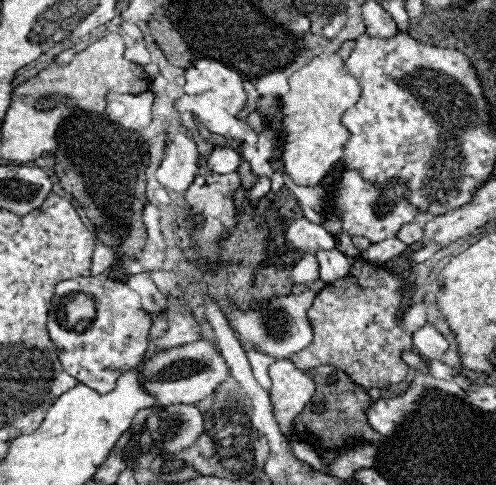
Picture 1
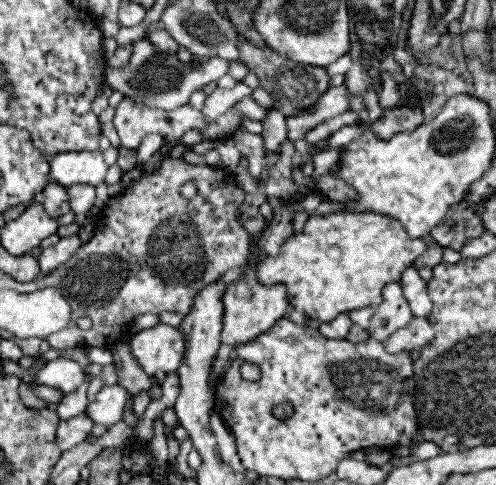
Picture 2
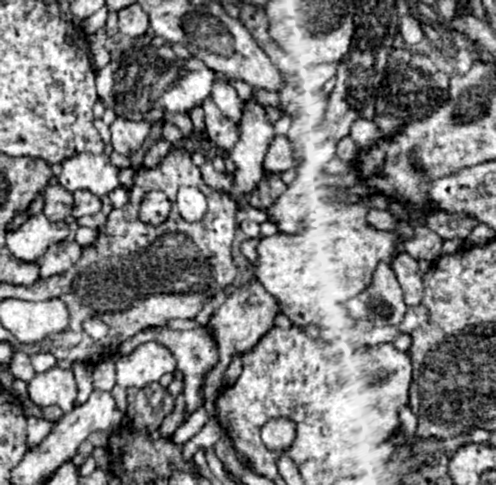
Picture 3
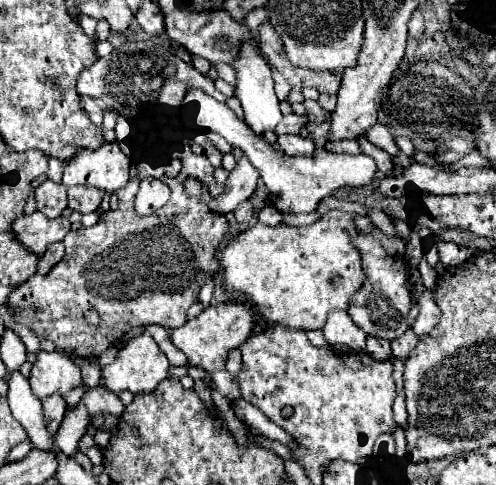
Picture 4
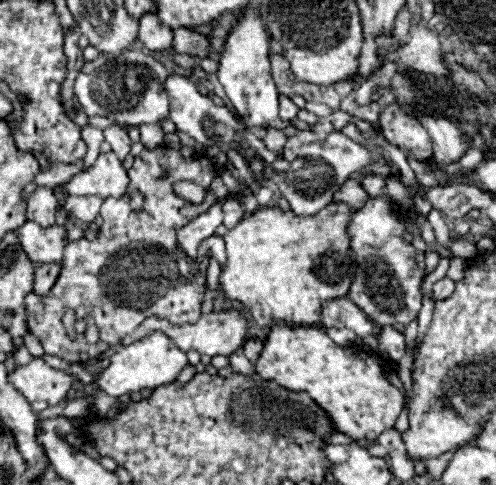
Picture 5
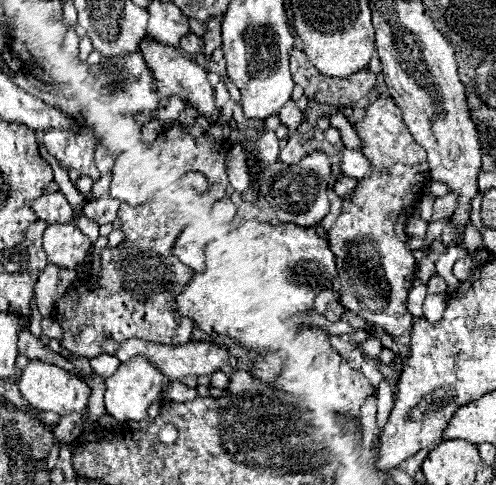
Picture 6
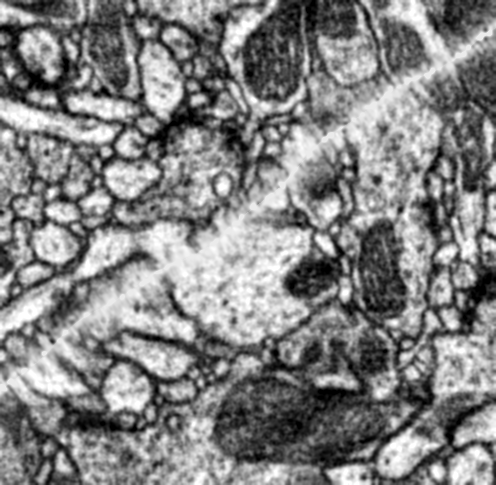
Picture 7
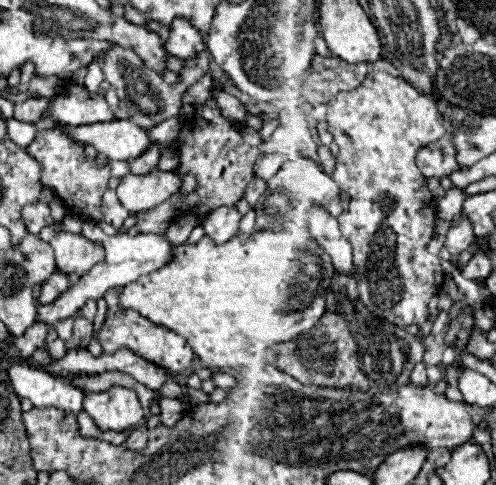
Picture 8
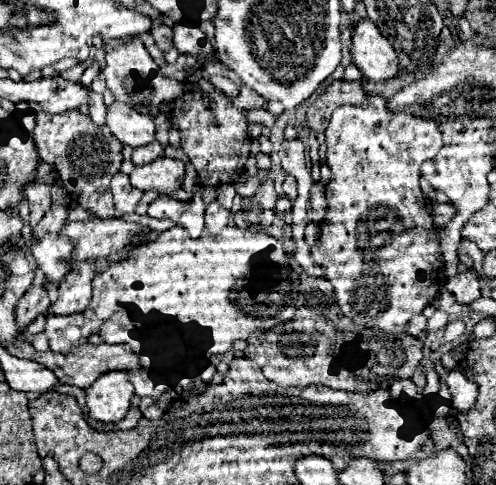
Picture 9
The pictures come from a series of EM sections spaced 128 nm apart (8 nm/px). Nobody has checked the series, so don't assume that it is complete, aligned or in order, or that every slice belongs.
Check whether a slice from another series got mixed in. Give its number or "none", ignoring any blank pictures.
1

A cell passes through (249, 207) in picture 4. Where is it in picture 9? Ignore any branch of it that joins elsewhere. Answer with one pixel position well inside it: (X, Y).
(217, 217)

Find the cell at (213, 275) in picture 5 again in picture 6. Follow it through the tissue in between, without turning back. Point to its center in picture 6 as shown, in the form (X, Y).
(190, 245)

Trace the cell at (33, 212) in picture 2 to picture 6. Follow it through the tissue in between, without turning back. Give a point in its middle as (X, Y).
(66, 246)

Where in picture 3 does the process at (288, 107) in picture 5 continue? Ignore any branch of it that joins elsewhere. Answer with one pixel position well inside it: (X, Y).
(207, 31)

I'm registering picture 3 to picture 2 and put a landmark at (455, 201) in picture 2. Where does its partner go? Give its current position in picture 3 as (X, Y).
(453, 189)

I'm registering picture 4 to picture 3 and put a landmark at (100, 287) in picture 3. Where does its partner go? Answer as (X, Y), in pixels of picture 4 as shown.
(95, 279)

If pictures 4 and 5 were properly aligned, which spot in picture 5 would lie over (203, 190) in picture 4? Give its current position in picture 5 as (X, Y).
(195, 199)

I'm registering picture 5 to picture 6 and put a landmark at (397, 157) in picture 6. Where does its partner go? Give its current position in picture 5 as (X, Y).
(407, 151)

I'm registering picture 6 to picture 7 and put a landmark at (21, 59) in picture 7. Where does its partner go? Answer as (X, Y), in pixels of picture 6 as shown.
(34, 52)

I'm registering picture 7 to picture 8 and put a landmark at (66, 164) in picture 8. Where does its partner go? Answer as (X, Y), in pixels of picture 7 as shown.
(57, 157)

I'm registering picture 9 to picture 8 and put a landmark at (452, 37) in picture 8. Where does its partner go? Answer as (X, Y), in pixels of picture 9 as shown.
(462, 52)

